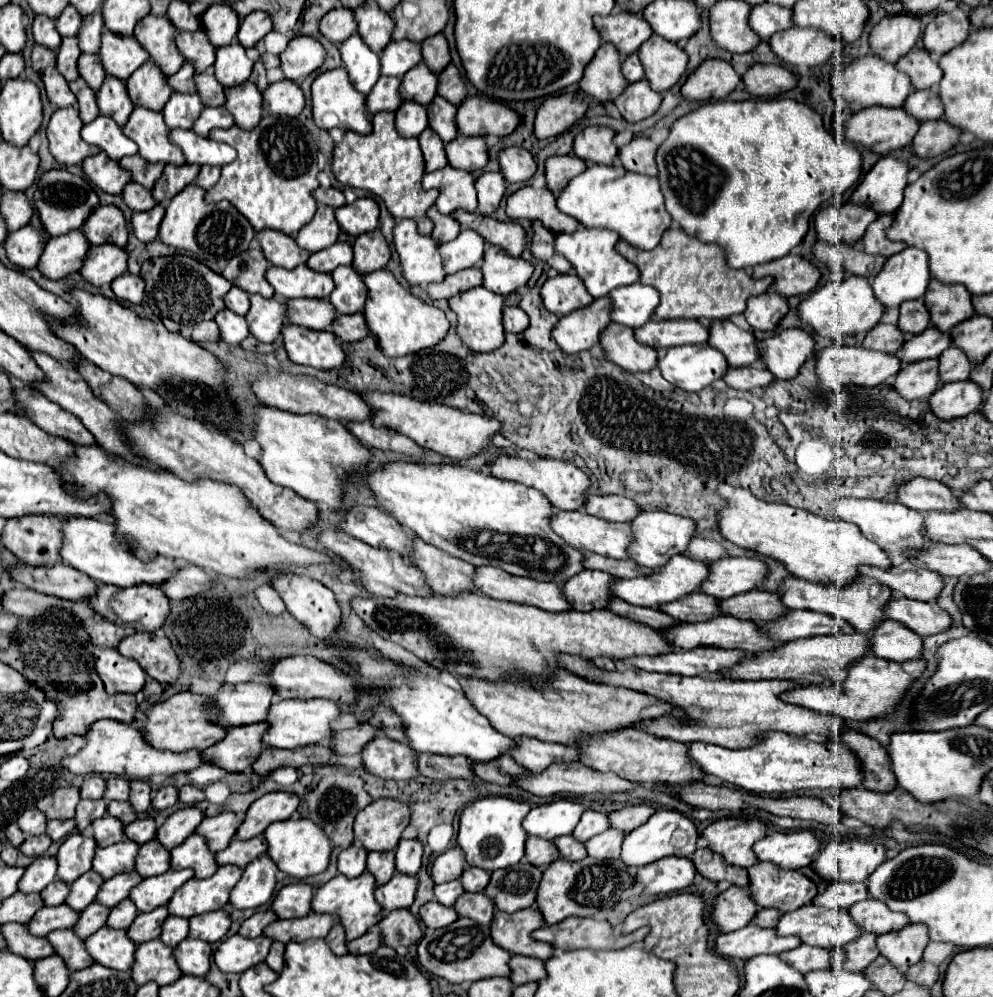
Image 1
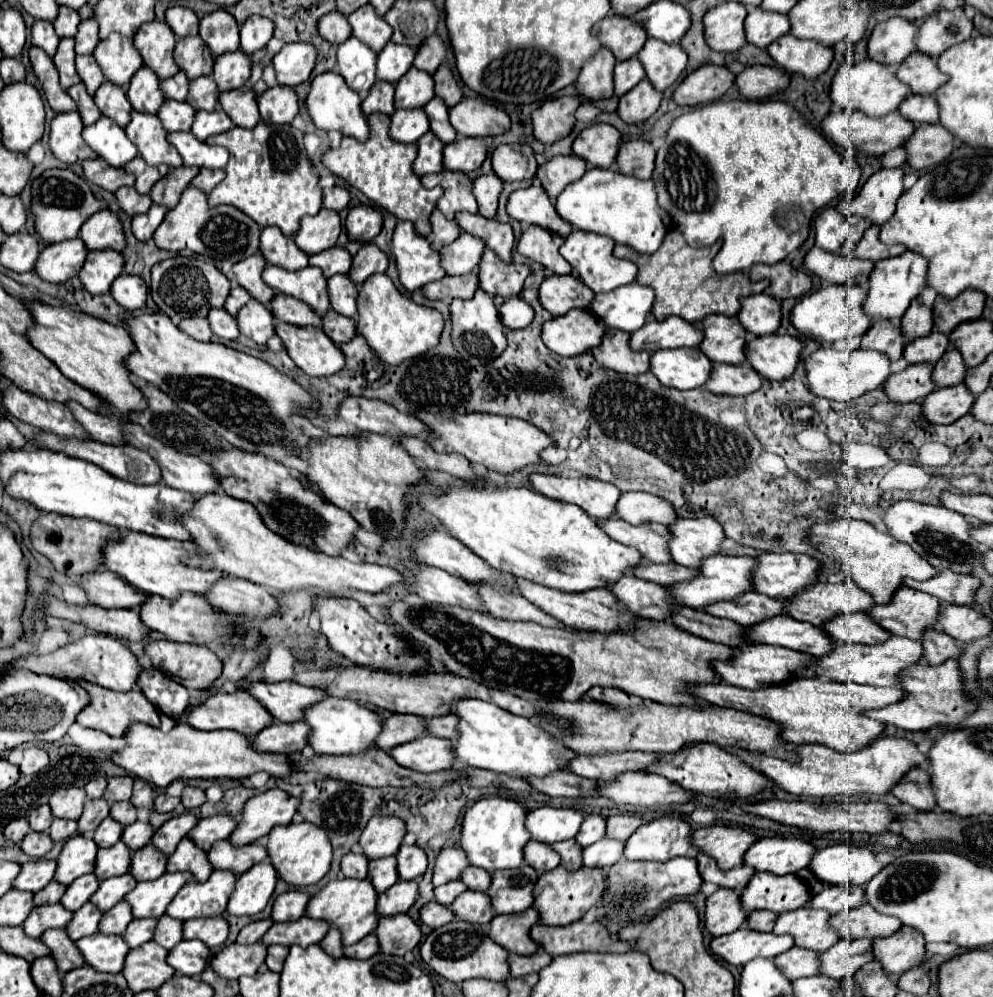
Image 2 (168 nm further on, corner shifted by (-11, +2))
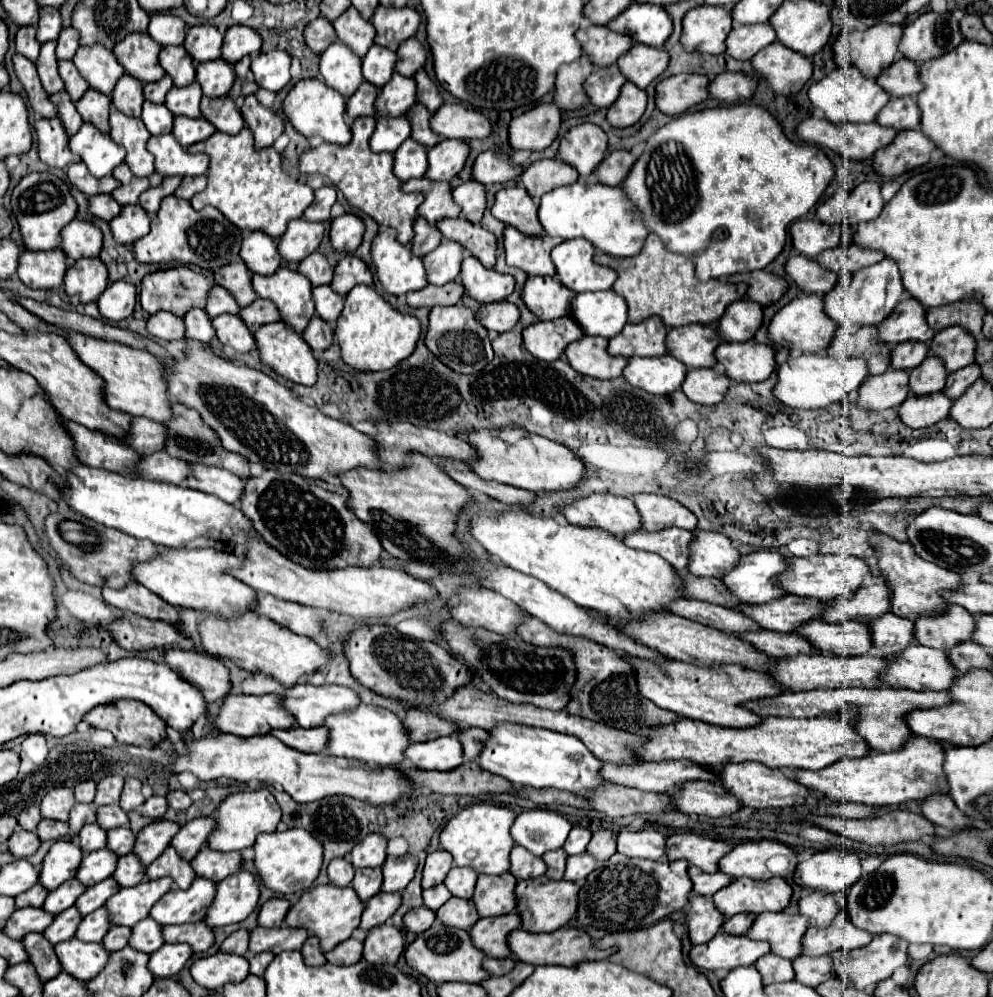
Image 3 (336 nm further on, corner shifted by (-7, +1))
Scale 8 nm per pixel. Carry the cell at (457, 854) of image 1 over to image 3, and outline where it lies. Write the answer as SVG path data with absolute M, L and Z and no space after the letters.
M437 849L437 851L429 853L427 861L425 861L425 869L423 869L423 883L421 883L423 889L443 883L447 873L451 871L451 867L453 867L453 859L451 859L449 851Z

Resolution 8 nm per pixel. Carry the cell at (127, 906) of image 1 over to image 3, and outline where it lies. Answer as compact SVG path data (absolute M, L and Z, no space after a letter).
M101 907L99 911L93 911L83 917L75 937L81 941L103 941L103 935L109 929L111 929L111 921L107 915L107 907Z

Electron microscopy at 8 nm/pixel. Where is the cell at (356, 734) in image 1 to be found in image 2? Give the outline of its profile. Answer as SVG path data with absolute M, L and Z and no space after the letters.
M393 714L383 722L383 730L377 738L377 748L391 750L399 744L411 742L427 734L425 720L413 714Z

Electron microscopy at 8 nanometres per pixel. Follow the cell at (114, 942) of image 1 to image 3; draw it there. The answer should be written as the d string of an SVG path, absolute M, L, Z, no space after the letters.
M75 937L55 945L55 953L63 971L83 981L99 975L99 971L103 971L103 967L109 963L111 955L101 943L85 943Z

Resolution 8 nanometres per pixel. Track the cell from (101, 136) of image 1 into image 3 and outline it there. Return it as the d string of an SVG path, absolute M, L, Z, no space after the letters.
M91 123L81 125L81 129L69 139L69 147L85 161L89 173L95 177L113 173L113 169L123 163L123 155L127 153L111 139L111 135L101 133L91 127Z

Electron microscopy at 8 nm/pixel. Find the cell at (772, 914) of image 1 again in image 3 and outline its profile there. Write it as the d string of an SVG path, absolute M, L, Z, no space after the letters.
M739 913L739 915L733 915L729 919L725 919L721 931L725 933L731 933L731 935L747 935L747 931L751 929L751 923L755 921L757 915L751 915L751 913Z

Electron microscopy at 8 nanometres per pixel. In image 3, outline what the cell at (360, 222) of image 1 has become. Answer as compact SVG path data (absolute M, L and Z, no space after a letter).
M343 213L331 221L329 239L335 251L353 253L361 245L363 233L365 233L363 219L355 213Z

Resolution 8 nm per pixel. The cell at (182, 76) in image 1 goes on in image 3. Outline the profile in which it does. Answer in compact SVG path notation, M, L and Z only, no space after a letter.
M165 75L163 79L159 81L153 81L153 83L145 83L143 91L145 91L145 99L153 101L153 103L165 103L165 97L167 97L167 91L173 87L173 79L169 75Z

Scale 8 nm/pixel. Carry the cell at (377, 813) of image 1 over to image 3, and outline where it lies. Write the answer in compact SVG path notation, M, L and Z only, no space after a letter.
M367 835L351 851L353 867L381 867L387 859L387 839L383 835Z

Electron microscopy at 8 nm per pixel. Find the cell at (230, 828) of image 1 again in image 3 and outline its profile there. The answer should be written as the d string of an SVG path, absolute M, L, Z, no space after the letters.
M213 817L193 819L179 829L179 833L173 837L171 845L177 849L179 855L183 855L183 859L191 861L201 851L201 847L207 845L207 839L213 829L215 829Z

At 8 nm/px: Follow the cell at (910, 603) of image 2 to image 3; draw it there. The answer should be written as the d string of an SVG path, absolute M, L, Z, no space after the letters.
M947 605L943 615L921 615L913 623L913 637L919 645L947 651L971 639L975 617L959 605Z

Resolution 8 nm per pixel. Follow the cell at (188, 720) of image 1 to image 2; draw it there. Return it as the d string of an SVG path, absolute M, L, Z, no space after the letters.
M247 690L233 694L213 694L187 714L187 722L199 730L235 730L245 736L259 734L273 720L261 702Z

